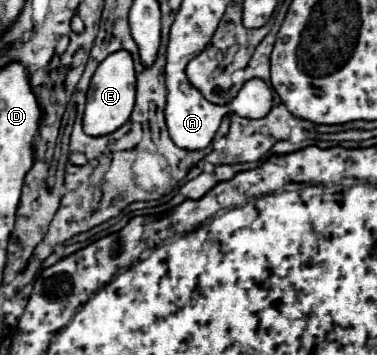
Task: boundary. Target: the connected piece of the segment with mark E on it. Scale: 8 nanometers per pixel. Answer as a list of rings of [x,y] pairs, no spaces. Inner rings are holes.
[[[117,51],[111,53],[105,61],[99,63],[89,91],[87,91],[87,105],[85,105],[85,115],[83,115],[83,131],[91,137],[101,137],[109,135],[115,129],[119,129],[131,115],[135,105],[135,69],[133,69],[133,59],[127,51]]]

